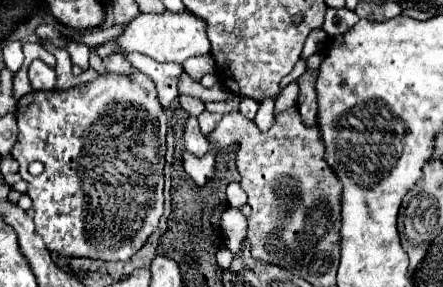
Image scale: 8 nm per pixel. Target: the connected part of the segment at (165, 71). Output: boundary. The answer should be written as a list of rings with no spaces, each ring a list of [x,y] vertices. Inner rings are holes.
[[[126,54],[126,58],[144,74],[148,74],[154,84],[156,84],[156,90],[158,92],[158,102],[162,108],[166,108],[176,96],[178,96],[178,88],[176,88],[176,82],[178,82],[178,76],[184,72],[180,64],[160,64],[144,54]]]

